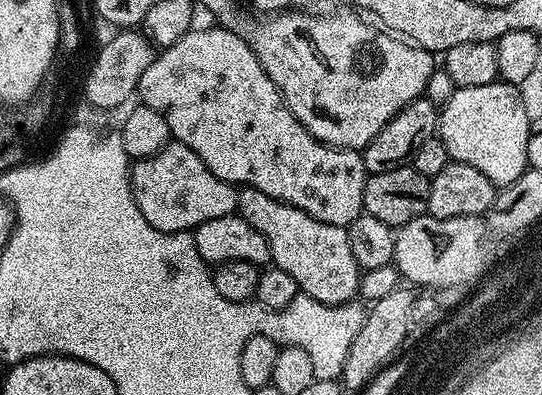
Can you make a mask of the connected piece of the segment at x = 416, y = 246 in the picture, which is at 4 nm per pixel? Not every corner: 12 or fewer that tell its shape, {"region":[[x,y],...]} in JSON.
{"region":[[425,213],[397,228],[392,264],[424,289],[488,263],[479,217]]}

